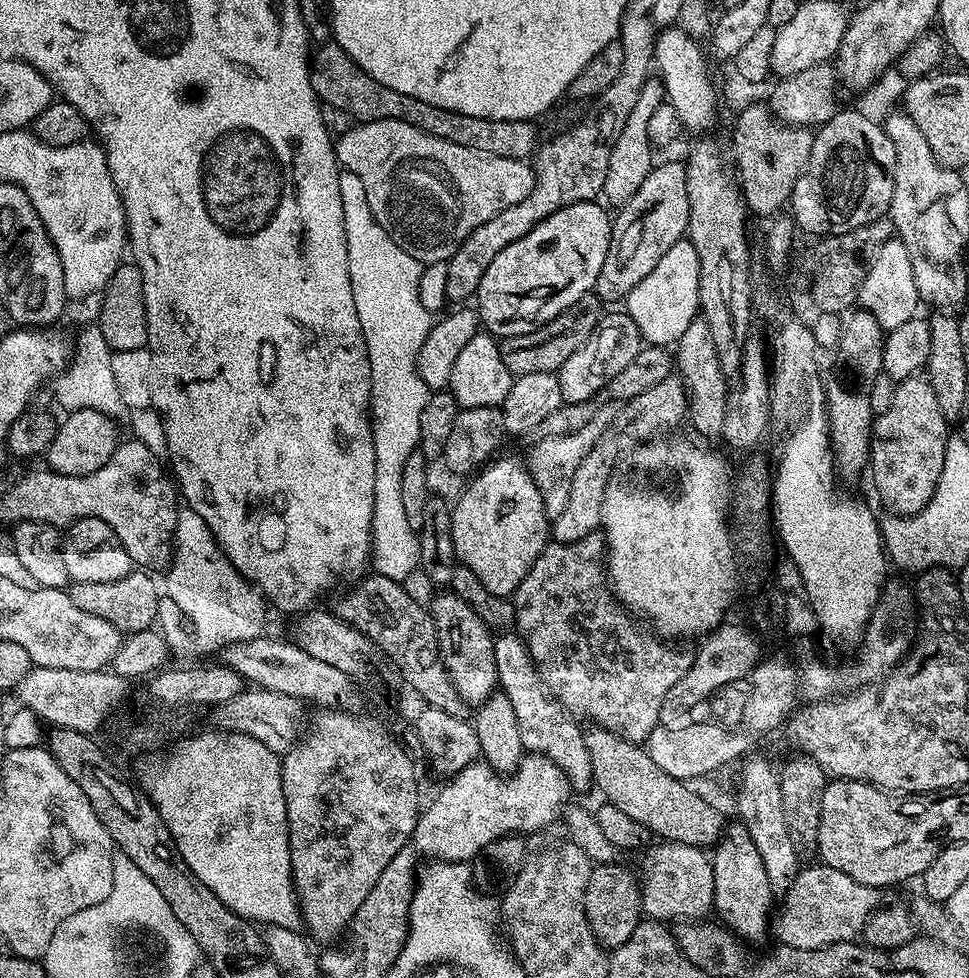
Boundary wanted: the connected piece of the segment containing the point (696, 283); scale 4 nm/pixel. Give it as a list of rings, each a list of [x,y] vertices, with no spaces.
[[[688,239],[674,242],[662,259],[626,297],[626,311],[638,326],[641,341],[652,346],[672,346],[686,334],[700,312],[700,263],[698,250]]]

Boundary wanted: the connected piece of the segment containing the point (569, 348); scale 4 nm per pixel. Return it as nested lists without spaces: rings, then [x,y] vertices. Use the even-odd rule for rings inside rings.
[[[594,294],[578,298],[574,306],[562,310],[549,324],[543,324],[541,328],[535,328],[521,336],[505,336],[499,341],[502,362],[506,362],[506,370],[510,370],[513,377],[526,374],[553,374],[560,371],[562,362],[590,338],[590,334],[598,326],[602,315],[602,302]]]

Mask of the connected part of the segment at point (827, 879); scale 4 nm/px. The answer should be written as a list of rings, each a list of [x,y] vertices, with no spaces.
[[[816,862],[813,868],[801,867],[787,892],[783,893],[781,900],[784,901],[781,904],[779,901],[778,911],[774,916],[774,936],[776,932],[780,944],[802,950],[818,950],[826,946],[855,941],[863,933],[868,917],[881,907],[880,896],[882,896],[881,889],[862,886],[862,882],[854,882],[850,874],[842,874],[842,870],[834,870],[823,862]]]

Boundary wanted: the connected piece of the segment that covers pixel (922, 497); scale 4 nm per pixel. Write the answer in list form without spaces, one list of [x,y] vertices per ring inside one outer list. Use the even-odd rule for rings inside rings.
[[[917,374],[899,381],[890,392],[890,408],[875,417],[872,426],[870,473],[872,484],[889,513],[900,518],[918,514],[934,498],[950,439],[950,422],[938,406],[934,386],[927,375]]]

